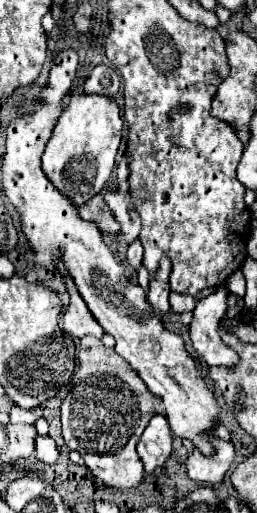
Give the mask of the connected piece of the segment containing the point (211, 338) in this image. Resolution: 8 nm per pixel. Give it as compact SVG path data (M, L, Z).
M224 284L218 288L218 292L196 304L190 338L194 350L206 360L208 366L234 368L238 364L238 354L226 346L218 334L218 318L226 314L226 296L228 288Z

